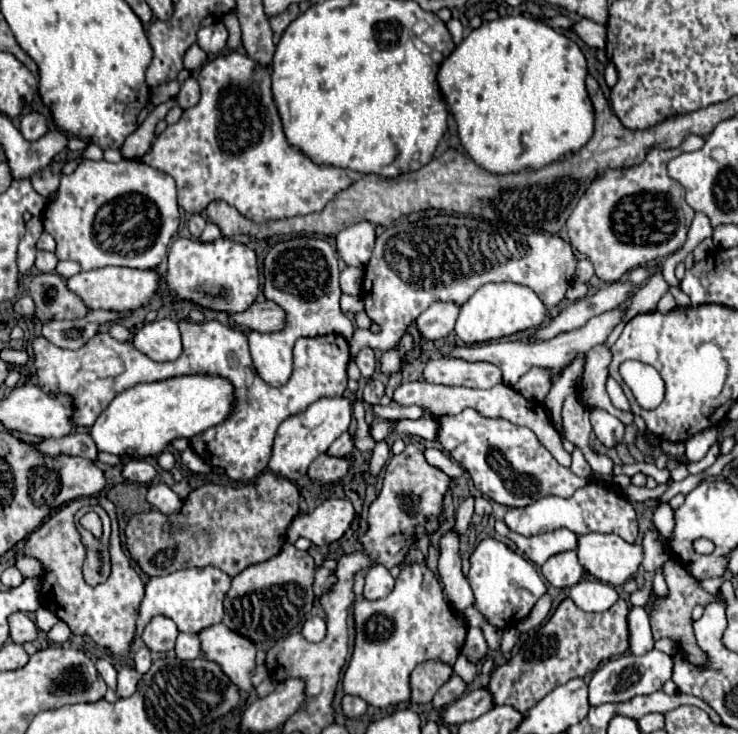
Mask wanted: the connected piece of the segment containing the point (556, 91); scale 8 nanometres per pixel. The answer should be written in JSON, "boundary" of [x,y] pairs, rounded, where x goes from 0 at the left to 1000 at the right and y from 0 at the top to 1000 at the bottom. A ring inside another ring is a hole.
{"boundary":[[[699,20],[661,29],[637,42],[599,86],[593,113],[602,135],[615,135],[610,151],[640,219],[664,236],[699,236],[732,230],[797,195],[805,178],[805,149],[791,116],[794,99],[794,80],[778,56],[734,29]]]}

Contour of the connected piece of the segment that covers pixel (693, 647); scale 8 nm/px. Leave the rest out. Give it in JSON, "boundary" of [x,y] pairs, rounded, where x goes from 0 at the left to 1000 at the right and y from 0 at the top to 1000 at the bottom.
{"boundary":[[[905,762],[900,770],[897,770],[897,781],[900,781],[900,789],[902,789],[902,797],[905,797],[905,811],[902,813],[886,813],[883,822],[881,822],[881,851],[883,851],[883,868],[892,873],[897,868],[908,871],[916,876],[919,887],[943,909],[957,909],[959,906],[959,892],[954,887],[949,887],[949,881],[943,879],[943,871],[940,871],[940,862],[938,862],[938,832],[943,824],[959,824],[959,822],[970,822],[976,819],[973,811],[965,811],[959,805],[954,805],[949,800],[949,794],[924,772],[919,770],[919,764],[913,762]]]}

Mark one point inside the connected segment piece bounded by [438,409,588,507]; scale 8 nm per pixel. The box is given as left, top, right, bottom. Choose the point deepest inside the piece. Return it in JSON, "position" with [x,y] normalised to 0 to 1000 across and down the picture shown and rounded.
{"position":[687,631]}

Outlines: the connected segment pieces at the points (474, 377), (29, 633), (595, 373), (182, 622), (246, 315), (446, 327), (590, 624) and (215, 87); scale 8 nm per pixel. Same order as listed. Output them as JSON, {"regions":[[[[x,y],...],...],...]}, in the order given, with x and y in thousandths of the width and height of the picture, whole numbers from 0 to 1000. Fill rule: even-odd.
{"regions":[[[[583,489],[575,500],[575,519],[591,525],[629,525],[664,530],[680,519],[680,508],[667,495],[634,495],[626,489]]],[[[27,832],[16,835],[16,841],[11,841],[11,851],[14,851],[14,868],[19,876],[35,876],[35,873],[46,873],[49,871],[49,851]]],[[[808,470],[791,484],[791,511],[786,522],[786,541],[791,552],[821,557],[824,563],[835,565],[843,576],[856,576],[859,568],[848,560],[840,560],[829,552],[824,533],[821,533],[821,516],[824,516],[824,497],[829,495],[829,478],[821,470]]],[[[257,772],[257,775],[244,775],[236,778],[230,783],[222,786],[206,786],[198,794],[198,811],[190,827],[190,838],[187,838],[187,862],[184,868],[190,868],[195,851],[209,841],[209,838],[225,838],[230,841],[238,851],[241,860],[247,862],[271,862],[274,857],[293,851],[304,843],[304,811],[312,802],[312,786],[293,775],[293,772]]],[[[347,410],[331,426],[312,429],[322,443],[336,448],[347,448],[352,454],[377,451],[385,443],[385,424],[371,410]]],[[[591,410],[564,435],[564,446],[575,462],[591,465],[604,459],[615,448],[621,426],[623,426],[623,416],[612,410]]],[[[764,816],[756,824],[756,830],[751,832],[751,838],[726,860],[726,865],[718,868],[718,871],[713,871],[707,876],[705,887],[699,892],[694,892],[691,901],[675,906],[667,914],[664,931],[659,933],[659,939],[667,947],[667,958],[669,960],[694,960],[699,969],[713,971],[734,950],[740,950],[751,936],[764,933],[764,931],[770,931],[778,922],[794,922],[794,920],[805,917],[816,901],[848,890],[851,887],[851,851],[848,851],[851,830],[854,830],[851,822],[846,816],[840,816],[824,832],[816,832],[816,835],[794,835],[794,832],[783,830],[775,816]]],[[[312,69],[309,75],[298,75],[290,83],[282,83],[271,94],[268,116],[274,124],[268,143],[252,149],[241,168],[228,170],[225,178],[217,181],[206,195],[203,208],[192,214],[198,225],[236,241],[241,255],[241,279],[252,290],[274,290],[285,274],[298,271],[320,282],[331,296],[350,304],[388,298],[436,287],[458,260],[477,249],[477,241],[466,230],[431,225],[388,192],[382,162],[369,132],[369,105],[363,89],[352,89],[336,75]]]]}

